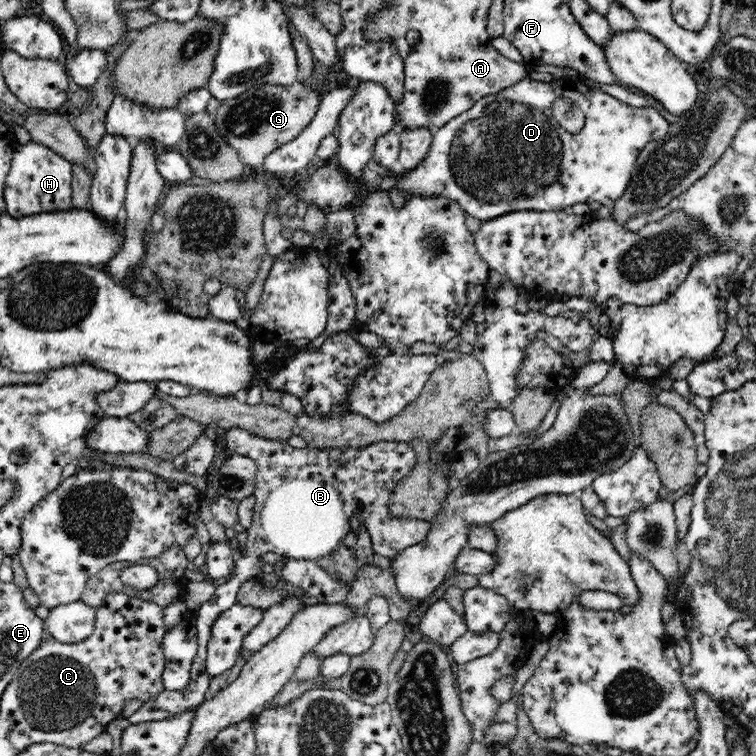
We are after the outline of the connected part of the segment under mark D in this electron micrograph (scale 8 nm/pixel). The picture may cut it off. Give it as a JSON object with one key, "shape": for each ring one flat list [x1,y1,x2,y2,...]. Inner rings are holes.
{"shape":[[527,75,524,76,524,78,522,78,518,84,515,84,510,88,506,88,506,90,498,92,498,94,490,94,488,96,484,96,484,98,480,98,480,100,477,100,473,104,472,108,470,108,468,111,462,112,460,115,456,116,456,118,452,118,452,120,449,120,446,124,444,124,444,126,442,126,442,128,433,130,430,150,428,150,427,156,424,156,424,158,420,160,420,164,418,164,416,168,412,168,412,170,397,168,397,170,400,170,400,173,402,173,399,179,392,175,392,179,389,183,385,184,381,182,378,184,378,187,374,188,372,191,384,190,389,192,391,188,397,187,403,192,403,194,409,196,420,195,420,197,446,197,460,203,460,207,464,209,464,213,468,213,470,216,478,218,478,220,481,220,482,223,485,220,495,219,497,216,502,216,503,214,516,211,569,211,570,207,574,206,574,204,580,204,580,202,582,202,582,204,600,202,600,204,610,207,624,194,626,188,628,188,632,168,634,168,634,164,636,164,636,160,638,160,638,156,642,148,644,148,648,142,652,142,652,140,663,139,668,133,669,126,670,123,668,123,666,119,664,119,664,117,662,117,660,113,654,109,654,107,650,106,648,108,642,108,632,106,630,104,624,104,621,100,602,92,600,89,593,89,592,87,589,87,579,78,579,76,564,76,560,79,554,78,551,82,543,82,534,81],[556,98,569,98,570,100,576,102,576,104,580,107,580,110,585,116,585,125,582,127,580,132,572,134,562,126,559,126,557,120,554,118,554,115,552,115,552,102,554,102]]}

